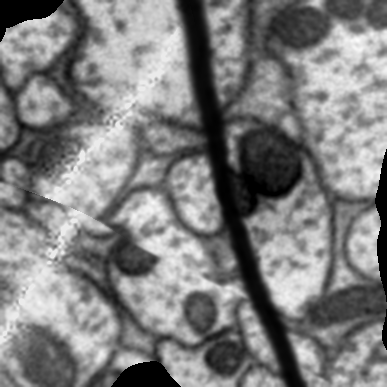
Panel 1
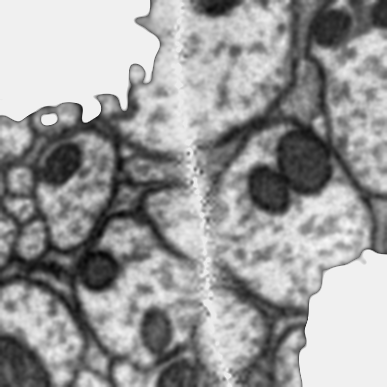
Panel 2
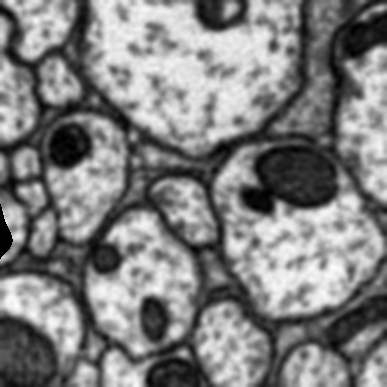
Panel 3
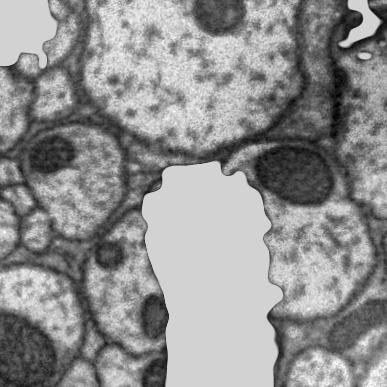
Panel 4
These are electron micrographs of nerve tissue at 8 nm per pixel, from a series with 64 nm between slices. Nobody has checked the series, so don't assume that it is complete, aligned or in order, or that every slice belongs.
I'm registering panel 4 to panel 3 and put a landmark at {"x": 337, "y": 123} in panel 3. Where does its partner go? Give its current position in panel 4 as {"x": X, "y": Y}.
{"x": 337, "y": 128}

